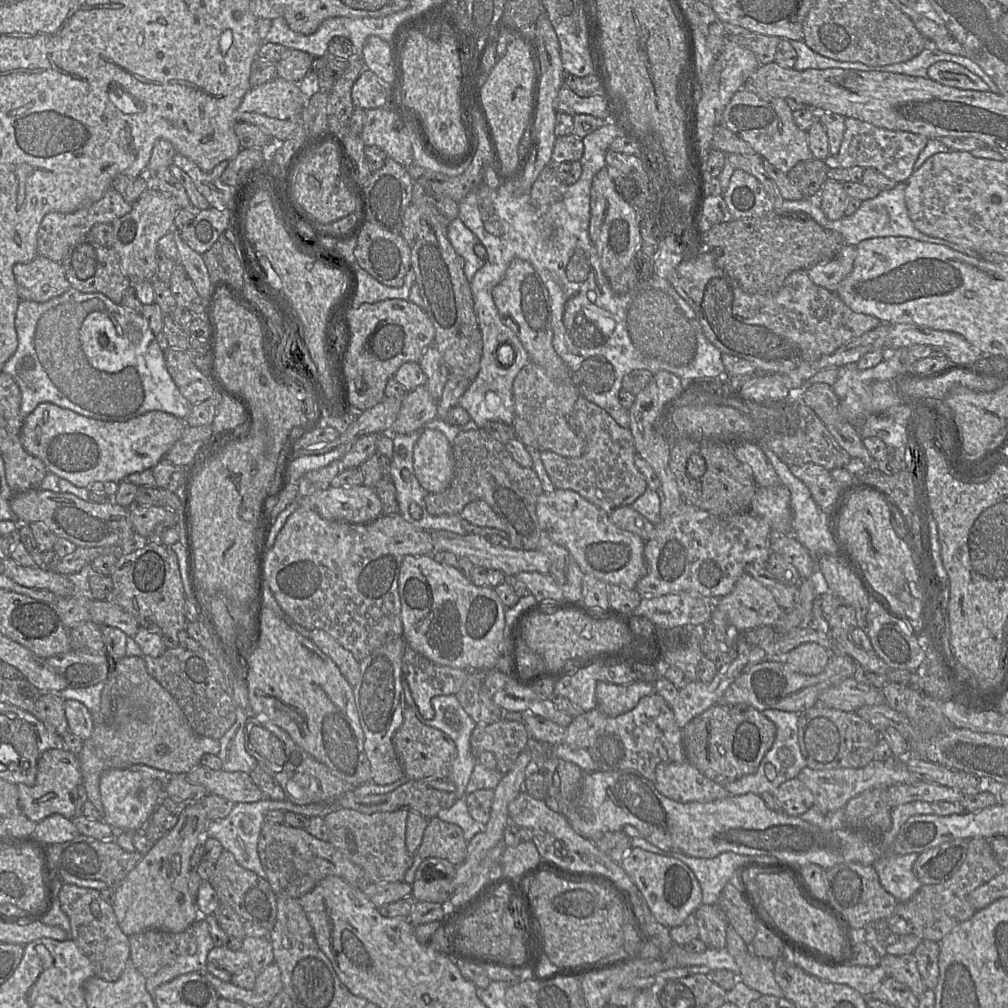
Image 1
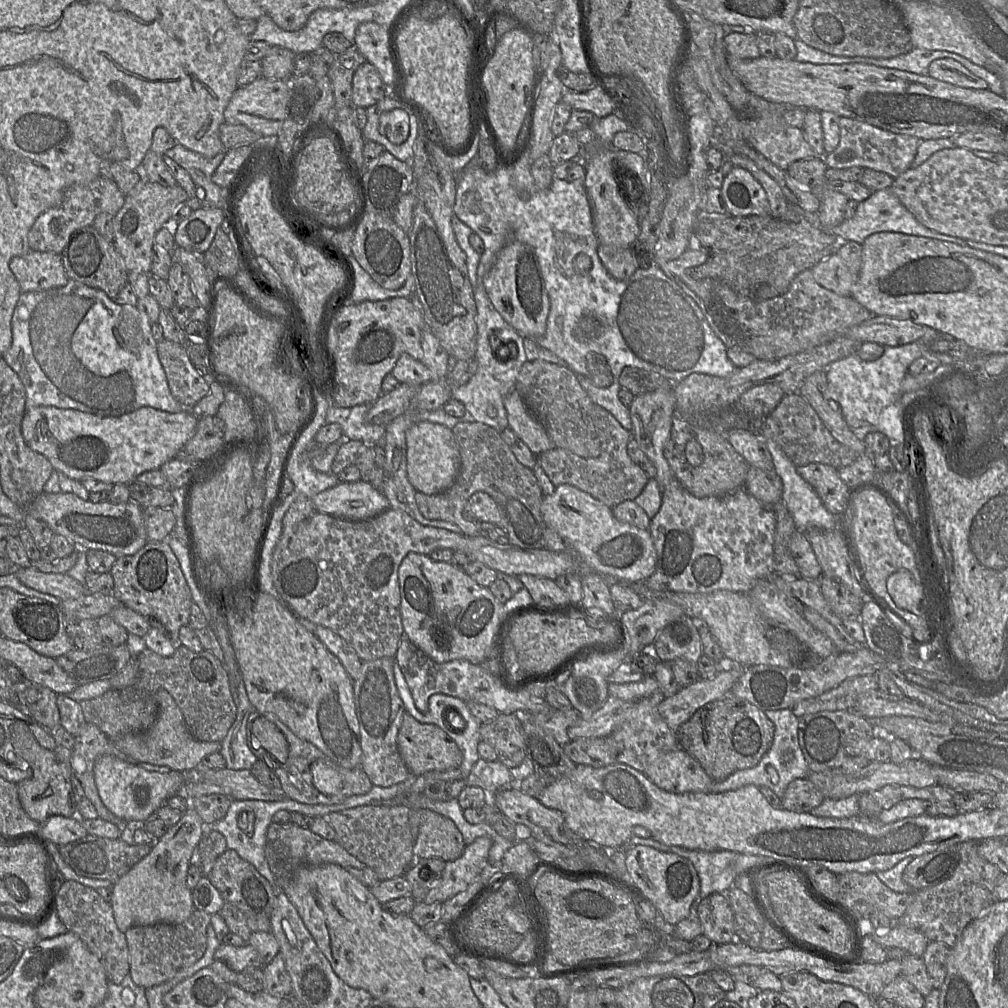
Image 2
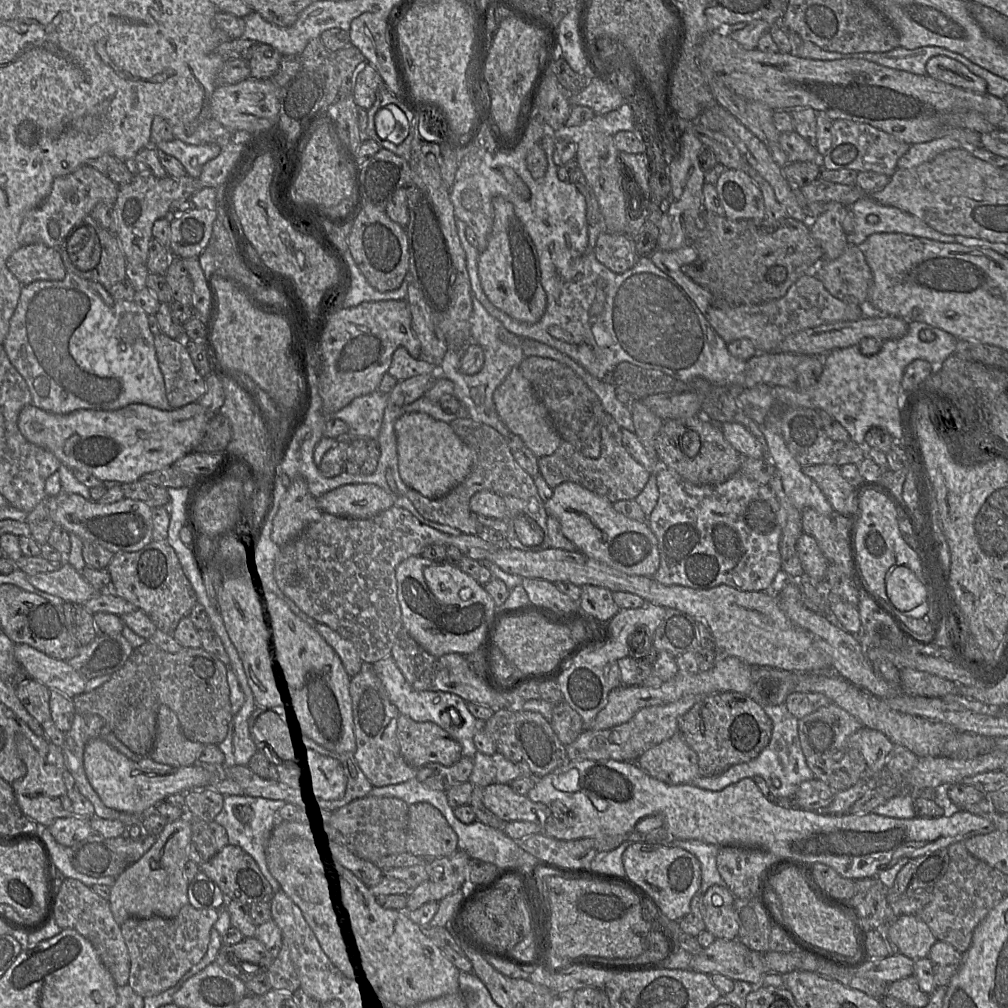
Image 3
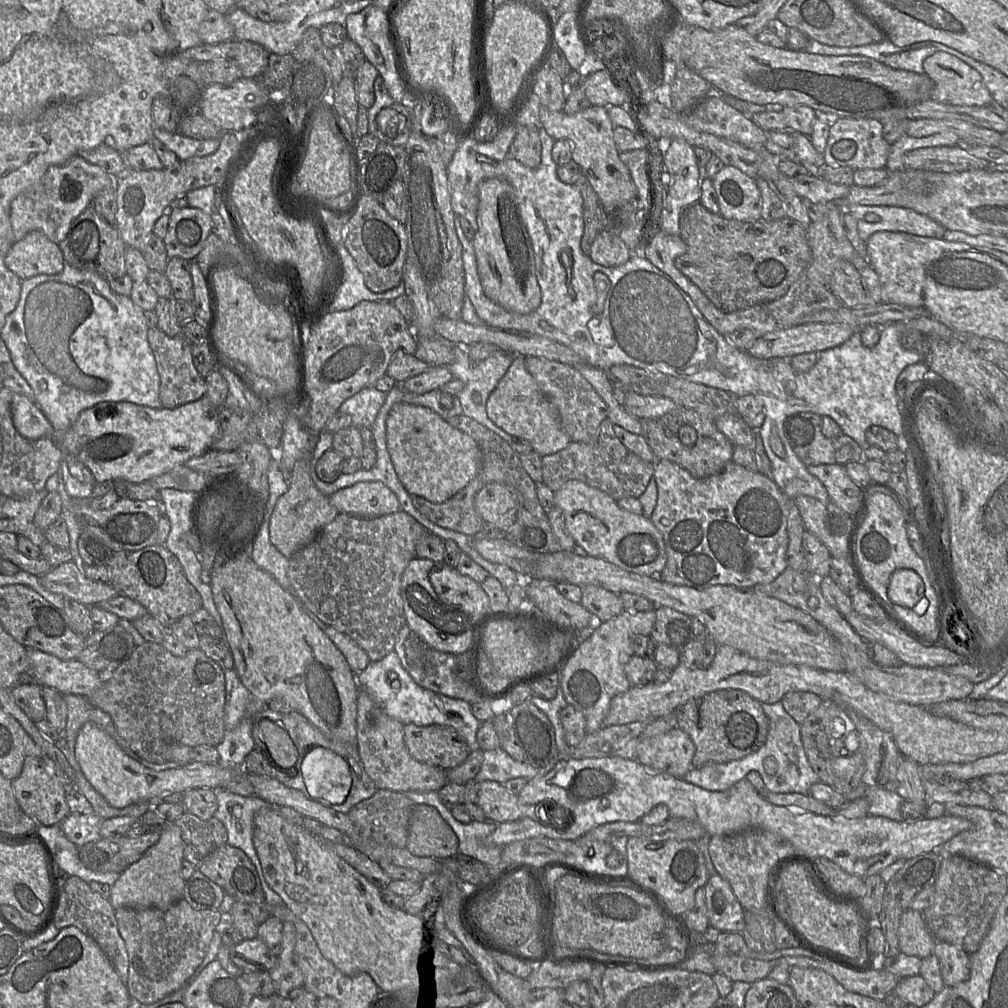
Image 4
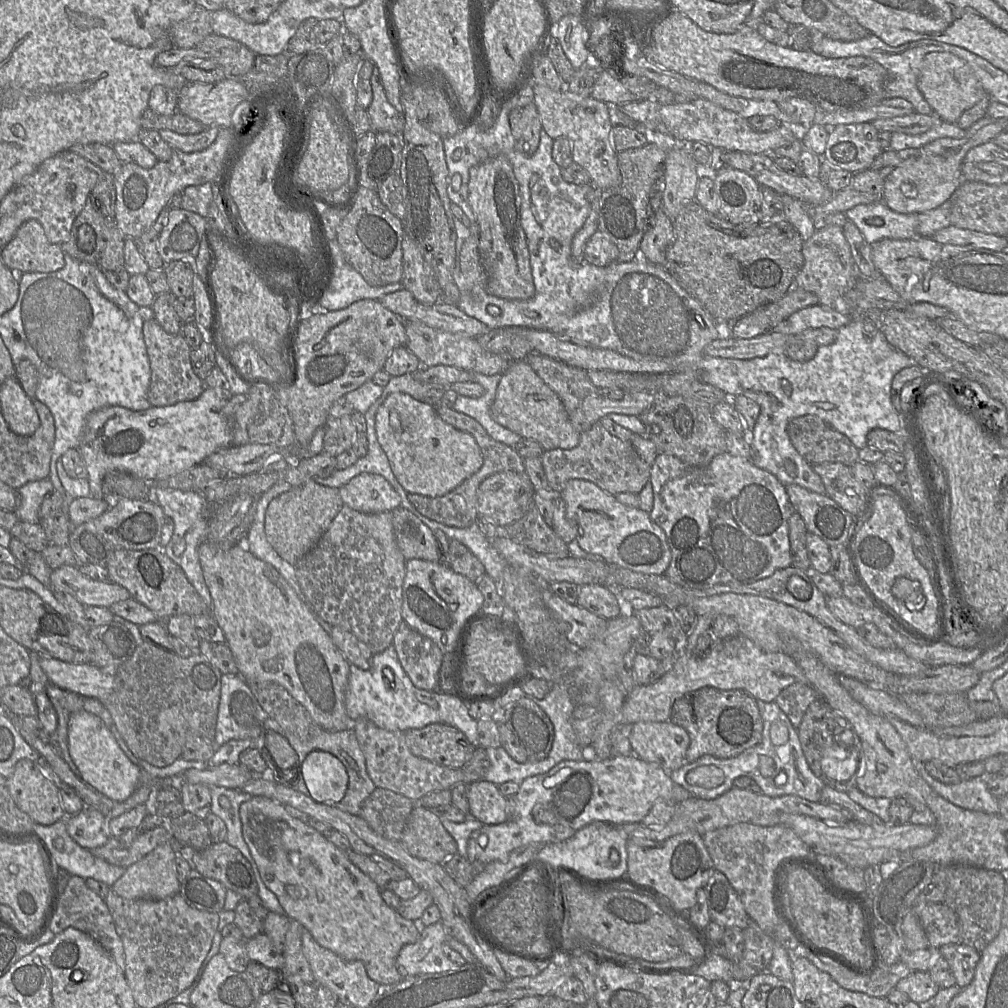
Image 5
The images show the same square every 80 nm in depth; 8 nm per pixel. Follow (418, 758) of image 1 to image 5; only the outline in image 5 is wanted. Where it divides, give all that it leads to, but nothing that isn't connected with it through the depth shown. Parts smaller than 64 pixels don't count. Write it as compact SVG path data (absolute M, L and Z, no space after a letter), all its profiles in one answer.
M433 723L403 732L413 755L449 768L462 768L476 748L460 730L447 724Z

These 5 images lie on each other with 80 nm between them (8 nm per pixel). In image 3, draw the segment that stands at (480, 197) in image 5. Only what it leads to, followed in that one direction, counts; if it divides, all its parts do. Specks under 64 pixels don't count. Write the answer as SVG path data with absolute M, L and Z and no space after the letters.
M496 196L492 204L493 226L487 247L478 257L478 274L483 291L493 305L509 316L523 322L536 323L544 315L547 305L536 246L516 216L511 202Z

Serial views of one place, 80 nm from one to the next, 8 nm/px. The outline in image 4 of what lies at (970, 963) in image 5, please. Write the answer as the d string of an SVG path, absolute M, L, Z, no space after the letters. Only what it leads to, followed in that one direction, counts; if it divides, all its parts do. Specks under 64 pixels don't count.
M936 941L933 955L939 960L945 986L953 987L969 978L970 955L961 948L944 941Z

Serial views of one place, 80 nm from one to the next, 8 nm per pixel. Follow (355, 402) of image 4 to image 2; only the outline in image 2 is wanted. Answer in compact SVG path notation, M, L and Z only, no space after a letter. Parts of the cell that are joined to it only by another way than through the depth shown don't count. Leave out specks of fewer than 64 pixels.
M360 404L344 408L331 405L326 414L326 423L340 424L344 439L359 440L364 445L379 445L384 448L386 426L367 421L371 406L372 404Z

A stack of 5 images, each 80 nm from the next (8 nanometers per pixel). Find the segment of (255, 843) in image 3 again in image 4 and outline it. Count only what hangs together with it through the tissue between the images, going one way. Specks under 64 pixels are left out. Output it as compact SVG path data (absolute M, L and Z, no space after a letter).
M226 789L213 790L218 802L214 817L219 819L227 830L227 844L241 849L255 866L258 875L263 875L264 877L262 866L253 844L253 819L260 809L272 806L255 795L242 796Z

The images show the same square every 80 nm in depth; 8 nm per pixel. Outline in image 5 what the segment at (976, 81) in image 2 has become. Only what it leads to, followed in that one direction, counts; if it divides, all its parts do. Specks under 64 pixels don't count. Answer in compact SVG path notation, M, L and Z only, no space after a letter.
M930 52L923 58L917 86L942 121L956 123L964 111L986 96L979 79L966 61L950 52Z

